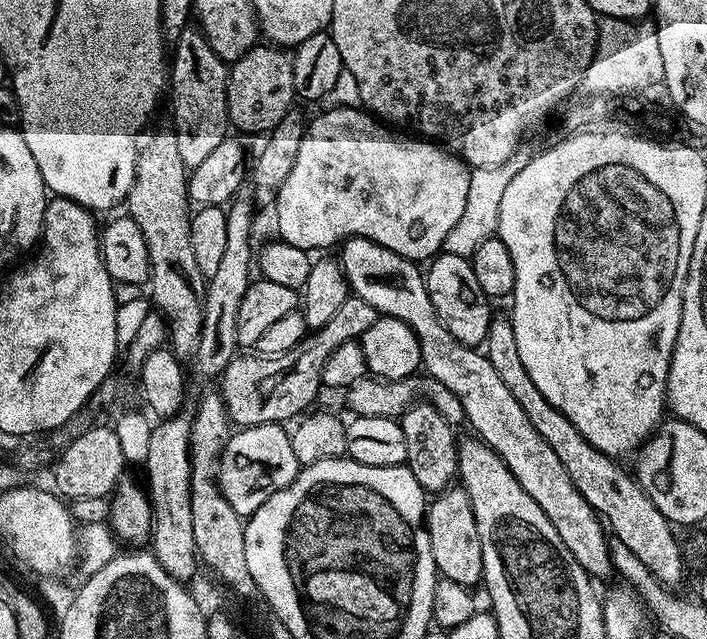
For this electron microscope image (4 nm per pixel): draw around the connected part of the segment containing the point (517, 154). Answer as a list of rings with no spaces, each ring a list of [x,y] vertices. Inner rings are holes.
[[[522,142],[515,148],[514,154],[506,162],[499,166],[472,168],[470,170],[470,187],[466,198],[466,210],[458,220],[458,225],[450,230],[446,236],[446,242],[443,243],[442,250],[452,254],[458,254],[459,257],[470,258],[482,242],[497,233],[498,210],[500,209],[502,197],[506,192],[507,186],[513,180],[514,176],[521,173],[525,168],[533,165],[533,158],[536,154],[535,148]]]

